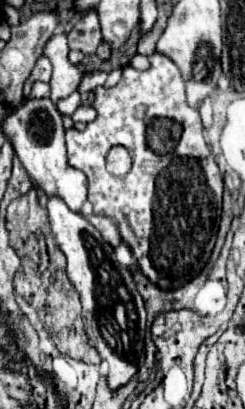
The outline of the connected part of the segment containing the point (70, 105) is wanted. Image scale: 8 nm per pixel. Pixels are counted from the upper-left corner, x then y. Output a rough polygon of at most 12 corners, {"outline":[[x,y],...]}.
{"outline":[[80,93],[60,99],[58,111],[72,117],[80,107]]}

